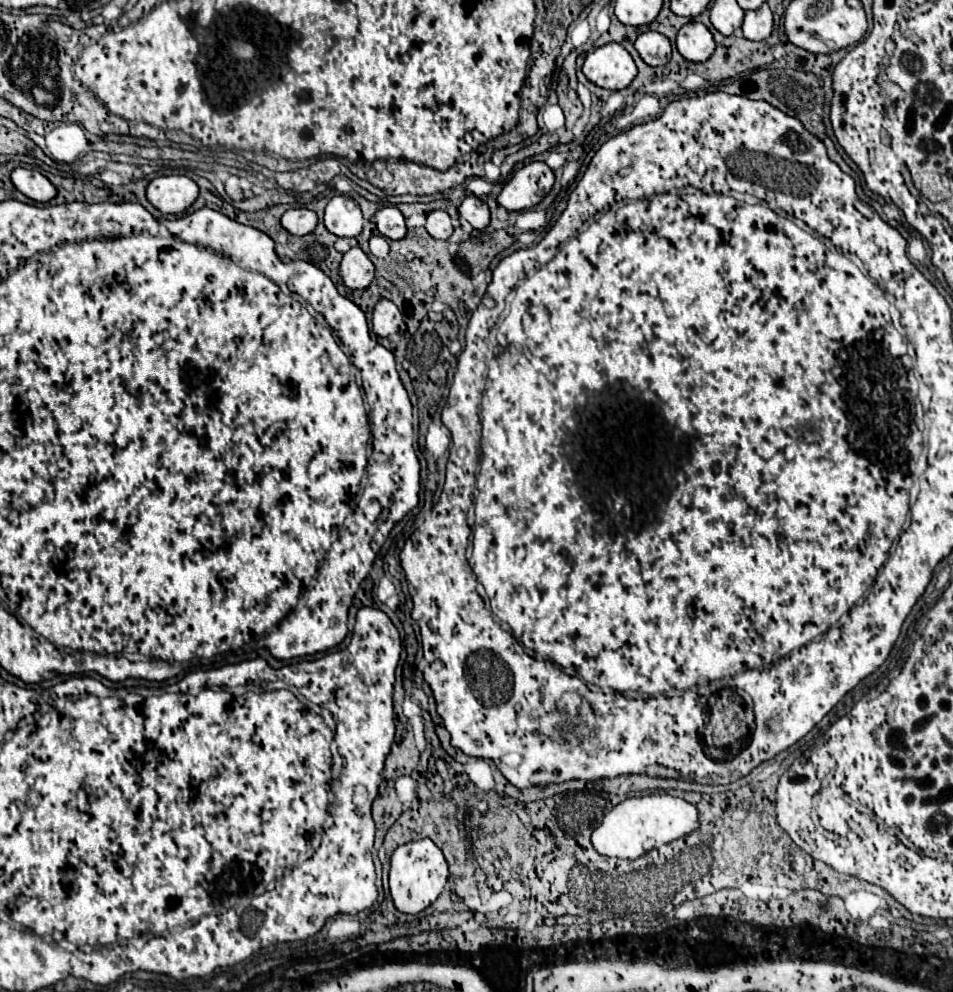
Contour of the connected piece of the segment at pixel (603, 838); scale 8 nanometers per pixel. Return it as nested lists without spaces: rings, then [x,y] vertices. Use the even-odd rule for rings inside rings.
[[[668,793],[630,797],[618,803],[604,817],[604,821],[594,829],[592,845],[596,847],[598,853],[606,857],[636,859],[654,847],[660,847],[660,845],[666,845],[666,843],[672,843],[676,839],[690,835],[698,827],[700,827],[698,809],[680,797],[672,797]]]

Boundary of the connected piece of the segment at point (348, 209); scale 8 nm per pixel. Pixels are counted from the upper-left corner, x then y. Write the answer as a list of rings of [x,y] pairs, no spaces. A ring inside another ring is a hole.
[[[346,195],[330,199],[324,213],[326,229],[338,237],[356,237],[362,231],[362,211],[358,203]]]

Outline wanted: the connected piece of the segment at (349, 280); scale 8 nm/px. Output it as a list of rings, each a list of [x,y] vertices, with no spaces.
[[[352,247],[340,263],[340,277],[348,289],[366,289],[374,279],[374,265],[360,247]]]

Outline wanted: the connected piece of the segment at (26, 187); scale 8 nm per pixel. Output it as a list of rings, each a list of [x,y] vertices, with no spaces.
[[[24,167],[14,169],[12,183],[16,185],[16,189],[20,193],[24,193],[26,197],[40,201],[40,203],[48,203],[50,199],[54,199],[58,195],[56,187],[36,169],[24,169]]]

